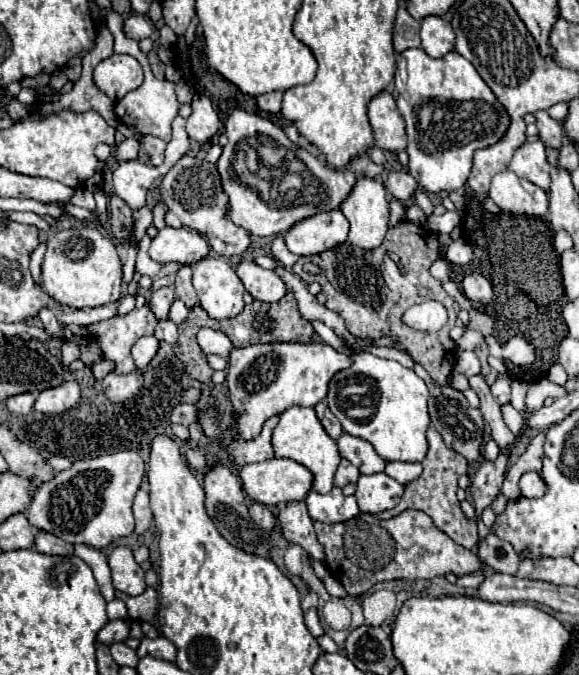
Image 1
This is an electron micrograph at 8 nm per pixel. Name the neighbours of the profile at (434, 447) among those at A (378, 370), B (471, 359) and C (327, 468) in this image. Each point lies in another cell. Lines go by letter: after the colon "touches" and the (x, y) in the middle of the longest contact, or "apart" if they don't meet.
A: touches (426, 442)
B: apart
C: apart

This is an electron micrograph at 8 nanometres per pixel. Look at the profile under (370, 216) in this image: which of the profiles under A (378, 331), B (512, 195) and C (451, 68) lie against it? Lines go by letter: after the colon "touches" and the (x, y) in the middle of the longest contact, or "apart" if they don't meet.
A: touches (371, 248)
B: apart
C: apart

